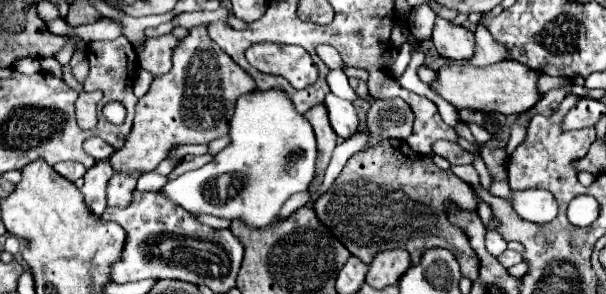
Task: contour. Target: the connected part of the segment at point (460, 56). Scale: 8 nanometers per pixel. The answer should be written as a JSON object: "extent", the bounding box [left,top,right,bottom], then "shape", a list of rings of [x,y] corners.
{"extent":[432,16,474,60],"shape":[[[436,16],[432,42],[438,54],[452,58],[452,60],[466,60],[474,54],[474,32],[442,16]]]}

